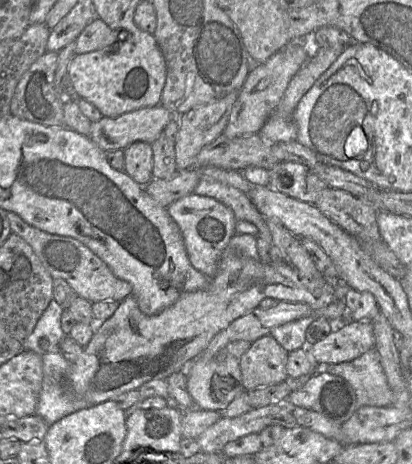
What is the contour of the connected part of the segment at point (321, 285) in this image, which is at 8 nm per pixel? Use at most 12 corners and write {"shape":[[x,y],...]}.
{"shape":[[235,234],[205,290],[148,316],[130,294],[68,369],[113,400],[184,371],[265,298],[322,309],[339,283]]}

